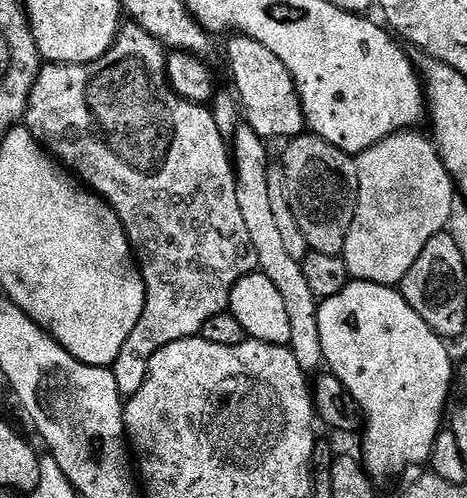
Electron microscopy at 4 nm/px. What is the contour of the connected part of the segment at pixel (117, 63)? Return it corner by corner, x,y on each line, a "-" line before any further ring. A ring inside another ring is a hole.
136,25
122,26
121,30
117,32
111,49
107,49
107,53
103,53
103,57
90,63
51,63
42,66
39,77
31,89
31,97
23,120
24,126
29,128
29,132
35,136
38,143
54,159
64,164
70,172
75,173
76,178
94,195
100,195
119,217
119,221
125,227
125,234
129,236
133,258
137,260
137,265
141,268
141,275
145,278
143,317
139,317
139,325
135,325
135,329
131,329
131,337
127,337
127,341
123,341
123,349
119,349
119,357
113,362
111,368
115,377
115,385
119,385
119,393
123,397
139,393
145,375
149,372
151,357
155,357
155,353
159,353
159,349
163,349
175,341
200,336
203,325
207,325
207,321
211,321
211,317
229,310
231,289
235,289
238,281
244,275
254,274
258,270
255,245
251,245
251,233
247,233
247,224
243,222
243,213
239,209
237,172
233,169
233,160
229,157
213,159
215,128
210,108
187,101
173,92
169,85
169,74
165,68
166,58
165,44
160,43
155,37
151,37
151,33
147,33

